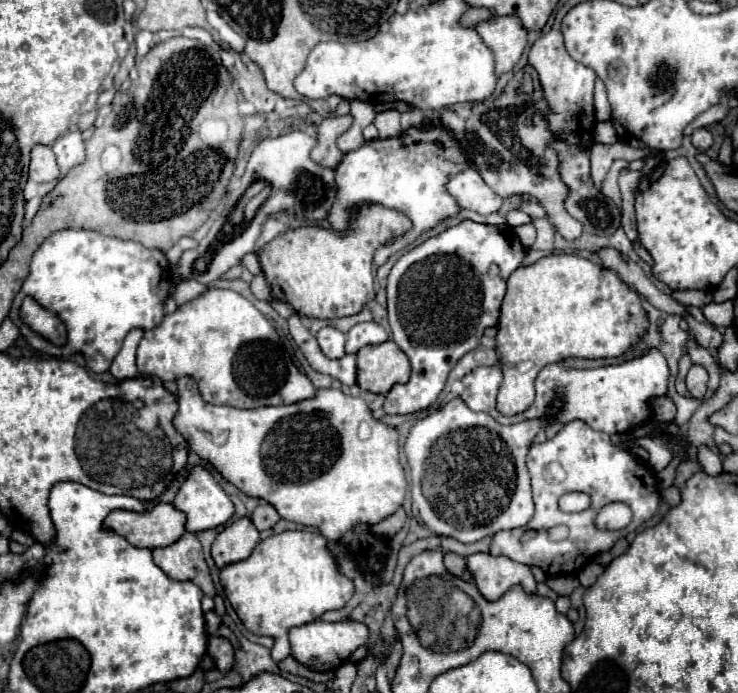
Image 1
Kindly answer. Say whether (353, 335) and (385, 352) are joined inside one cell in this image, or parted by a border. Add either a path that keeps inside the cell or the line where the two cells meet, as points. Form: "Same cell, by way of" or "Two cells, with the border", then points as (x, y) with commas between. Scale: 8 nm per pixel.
Two cells, with the border (356, 354), (360, 349), (362, 349), (362, 347), (368, 345), (379, 345), (380, 343), (384, 343), (384, 341), (389, 341), (391, 339)

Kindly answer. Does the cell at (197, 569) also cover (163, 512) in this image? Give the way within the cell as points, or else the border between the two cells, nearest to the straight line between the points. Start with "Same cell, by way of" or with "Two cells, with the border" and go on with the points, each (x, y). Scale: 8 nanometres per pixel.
Two cells, with the border (152, 550), (156, 547), (167, 547), (172, 545), (172, 543), (176, 543), (187, 532)

